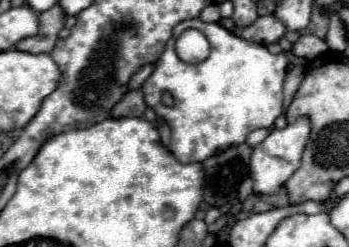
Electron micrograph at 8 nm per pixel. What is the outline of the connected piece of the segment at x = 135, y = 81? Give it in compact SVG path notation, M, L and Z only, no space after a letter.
M147 64L143 66L136 74L132 76L128 84L128 89L136 89L142 86L147 78L152 74L154 70L154 64Z

